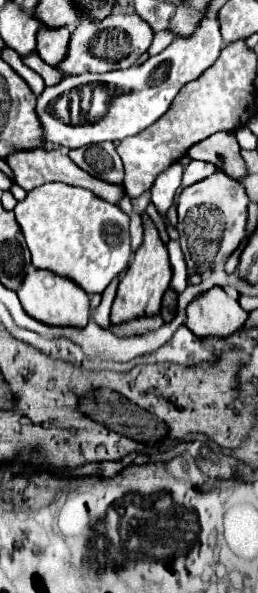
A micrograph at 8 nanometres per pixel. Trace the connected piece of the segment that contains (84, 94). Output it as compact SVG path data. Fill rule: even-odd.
M205 17L197 31L187 39L173 39L173 43L159 55L147 59L143 65L133 65L125 71L109 73L85 73L65 77L55 87L45 87L43 95L37 99L37 115L43 123L45 139L49 145L77 149L91 143L103 141L123 141L125 137L137 135L147 125L153 125L171 105L179 89L197 79L205 69L209 69L223 49L223 39L219 33L217 17ZM61 97L71 97L71 121L63 123L51 113L53 103Z

